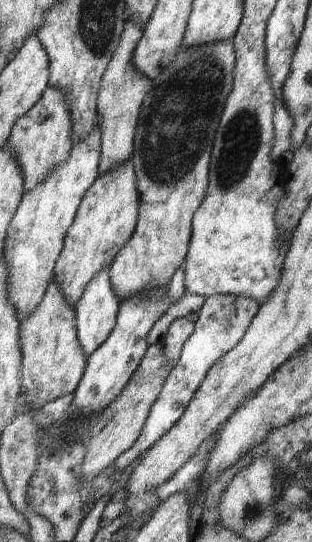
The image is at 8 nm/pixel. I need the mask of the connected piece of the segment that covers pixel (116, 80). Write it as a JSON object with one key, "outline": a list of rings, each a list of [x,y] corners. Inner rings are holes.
{"outline":[[[132,19],[124,22],[116,49],[107,63],[100,80],[96,100],[96,125],[101,131],[98,171],[101,176],[124,163],[133,152],[133,135],[135,134],[138,112],[142,105],[145,93],[150,89],[150,80],[135,70],[131,59],[144,26],[135,23]]]}

